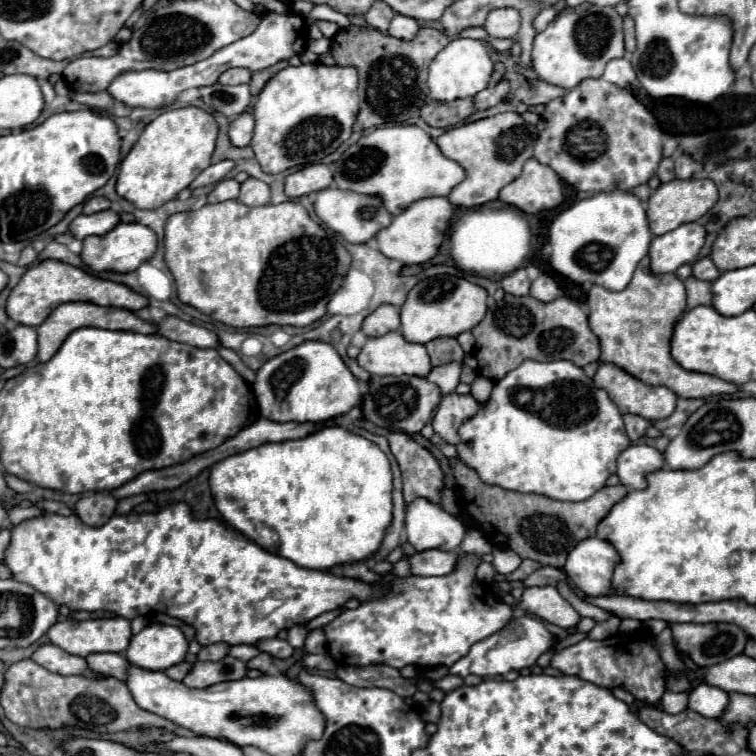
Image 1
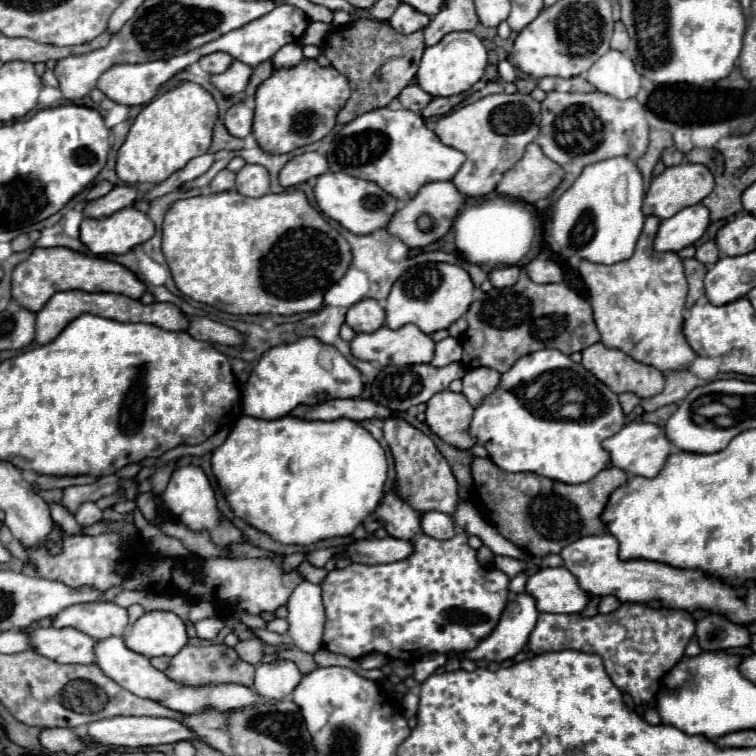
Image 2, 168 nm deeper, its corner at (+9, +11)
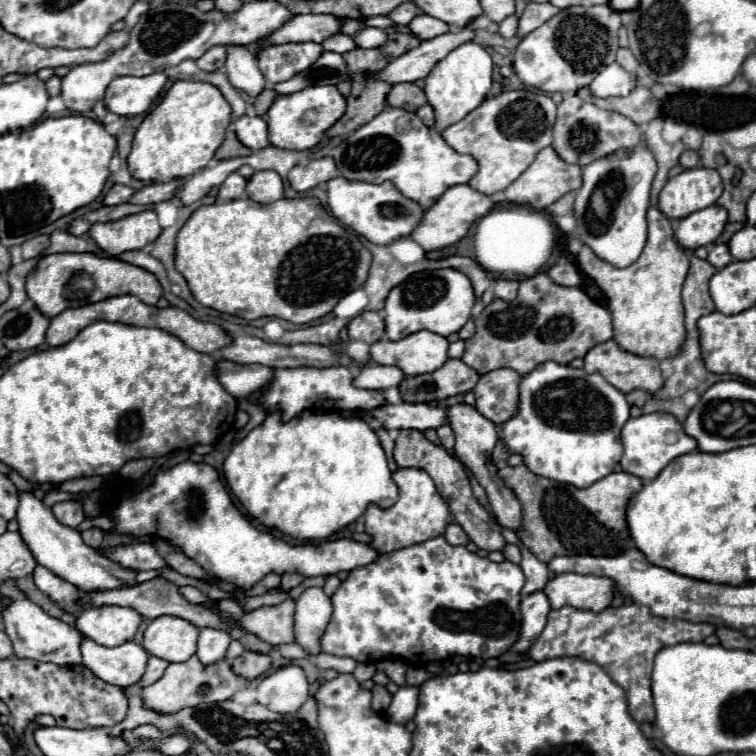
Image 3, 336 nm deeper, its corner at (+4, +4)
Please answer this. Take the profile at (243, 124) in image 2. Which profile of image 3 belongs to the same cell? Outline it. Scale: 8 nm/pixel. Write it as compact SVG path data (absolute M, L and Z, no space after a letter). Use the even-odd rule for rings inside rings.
M241 117L235 121L235 133L243 145L247 145L251 151L269 147L269 131L267 131L267 121L263 117Z

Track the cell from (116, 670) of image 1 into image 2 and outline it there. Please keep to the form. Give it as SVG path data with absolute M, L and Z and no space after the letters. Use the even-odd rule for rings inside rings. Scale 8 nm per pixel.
M26 628L30 632L32 646L38 654L60 664L94 664L96 640L78 632L76 628Z

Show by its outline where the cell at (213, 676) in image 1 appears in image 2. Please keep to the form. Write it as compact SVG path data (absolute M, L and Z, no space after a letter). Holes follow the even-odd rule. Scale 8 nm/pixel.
M226 644L220 646L206 646L206 648L198 648L198 646L184 646L170 662L170 666L166 668L166 676L170 680L182 682L182 684L190 684L190 686L202 686L202 684L210 684L210 682L238 682L238 684L246 684L250 686L254 680L254 666L240 660L238 654L234 652L234 648L228 648Z

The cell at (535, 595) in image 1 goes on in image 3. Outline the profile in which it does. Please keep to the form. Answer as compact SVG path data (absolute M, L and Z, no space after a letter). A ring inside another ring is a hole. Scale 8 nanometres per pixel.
M561 573L551 579L543 591L549 597L553 609L571 605L579 609L603 611L615 597L615 581L601 575Z

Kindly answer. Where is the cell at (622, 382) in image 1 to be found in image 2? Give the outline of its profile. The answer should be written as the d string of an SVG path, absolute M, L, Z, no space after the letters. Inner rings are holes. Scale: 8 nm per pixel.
M592 344L582 352L582 366L590 370L600 382L604 382L614 394L624 394L624 392L634 392L640 398L650 398L662 392L664 388L664 374L656 368L650 368L646 364L640 364L632 360L628 354L622 350L610 350L604 344Z

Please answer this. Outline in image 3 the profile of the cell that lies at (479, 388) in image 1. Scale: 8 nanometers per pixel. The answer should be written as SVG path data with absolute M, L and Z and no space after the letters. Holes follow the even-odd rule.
M495 369L485 373L473 389L477 411L495 425L511 419L511 415L519 411L519 379L521 375L511 369Z

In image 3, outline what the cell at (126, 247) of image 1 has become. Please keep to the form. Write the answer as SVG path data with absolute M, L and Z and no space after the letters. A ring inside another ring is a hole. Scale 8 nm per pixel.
M153 209L133 213L109 223L95 223L89 229L91 239L111 257L117 257L123 251L143 249L147 243L153 243L159 233L161 225Z

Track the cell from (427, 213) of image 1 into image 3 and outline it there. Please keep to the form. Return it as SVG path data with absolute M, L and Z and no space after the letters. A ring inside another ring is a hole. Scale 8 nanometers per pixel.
M453 185L451 189L447 189L441 199L425 213L423 221L417 225L417 229L411 233L411 239L417 241L425 251L435 251L435 249L443 249L449 247L457 241L461 241L469 227L473 225L475 219L481 219L483 215L487 215L491 209L495 207L493 197L483 195L479 191L475 191L471 185Z

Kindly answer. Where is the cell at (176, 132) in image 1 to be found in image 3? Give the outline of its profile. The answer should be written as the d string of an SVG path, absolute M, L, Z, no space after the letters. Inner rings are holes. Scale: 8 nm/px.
M175 81L167 93L163 95L161 103L143 119L139 129L135 131L133 139L133 149L131 155L127 157L129 163L129 173L139 179L139 181L153 181L153 183L167 183L175 177L187 179L199 169L203 169L215 155L215 151L223 143L223 135L231 123L231 105L223 97L223 93L207 83L207 81Z

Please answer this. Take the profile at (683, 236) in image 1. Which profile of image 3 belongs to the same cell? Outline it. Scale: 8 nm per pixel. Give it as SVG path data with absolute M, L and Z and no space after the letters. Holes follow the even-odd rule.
M719 205L705 207L681 219L675 227L675 239L683 249L697 249L713 243L727 225L727 209Z

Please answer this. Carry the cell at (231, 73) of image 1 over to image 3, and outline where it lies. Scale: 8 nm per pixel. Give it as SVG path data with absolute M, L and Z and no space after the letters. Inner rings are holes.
M211 47L197 59L197 65L199 69L205 69L205 71L219 71L225 67L225 59L227 59L225 47Z

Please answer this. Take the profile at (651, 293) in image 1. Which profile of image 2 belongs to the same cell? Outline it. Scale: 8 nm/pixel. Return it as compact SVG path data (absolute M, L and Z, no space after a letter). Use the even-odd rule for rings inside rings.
M648 216L634 256L626 262L602 266L582 260L580 276L590 292L594 322L606 348L616 348L634 360L658 368L660 372L690 368L698 358L682 334L684 302L688 284L684 278L682 260L674 252L654 252L652 242L660 220Z

